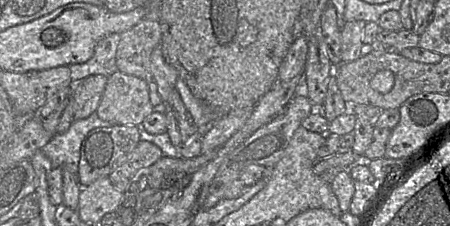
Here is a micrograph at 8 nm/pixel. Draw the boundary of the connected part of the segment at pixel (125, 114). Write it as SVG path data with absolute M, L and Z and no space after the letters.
M116 71L107 78L96 113L112 125L137 127L153 110L147 82Z

